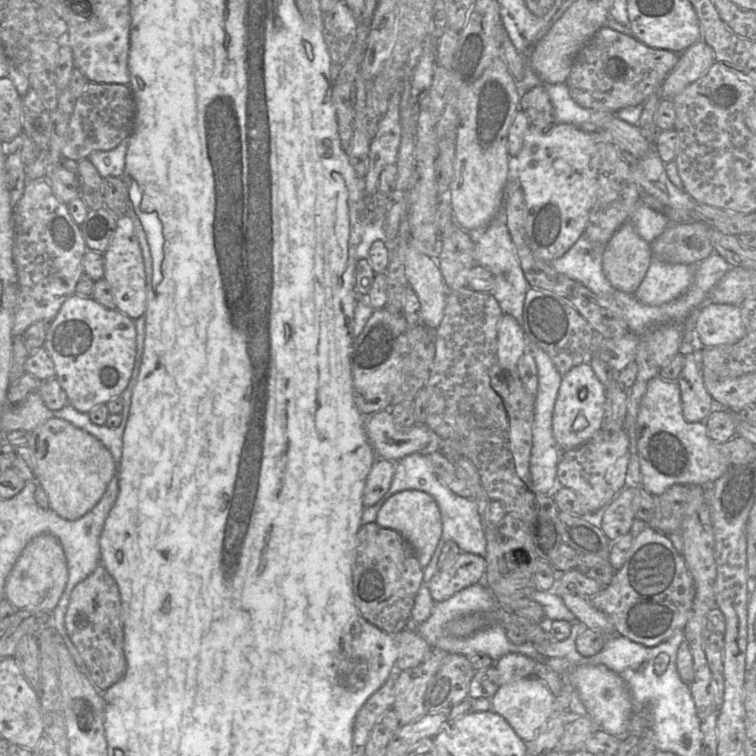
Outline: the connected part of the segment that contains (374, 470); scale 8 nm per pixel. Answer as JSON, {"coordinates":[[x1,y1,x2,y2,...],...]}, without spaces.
{"coordinates":[[379,458,371,468,364,487,364,508,376,504,390,488,395,473,395,462]]}

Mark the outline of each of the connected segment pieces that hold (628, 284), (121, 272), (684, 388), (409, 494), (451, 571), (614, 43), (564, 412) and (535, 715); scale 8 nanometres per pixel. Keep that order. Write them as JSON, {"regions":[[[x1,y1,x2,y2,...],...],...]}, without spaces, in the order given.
{"regions":[[[630,221,624,223,605,247,603,272,610,284,622,292,634,294,652,261,651,246,636,232]],[[126,214,116,220,111,242,103,253,104,279,111,287,116,309,132,320,145,315,147,308,146,273,140,245,131,218]],[[699,350,685,354,684,366,677,379,681,392,684,418,689,422,704,422,715,404,706,389]],[[403,490,390,496,381,506,376,523,399,532,413,547,421,567,430,562,442,536,442,518,434,498,421,490]],[[460,553,447,569,437,571,426,585,434,602,442,602,460,590,482,582,485,571,484,557]],[[607,25,589,38,576,55,565,81,573,100,584,108,617,113,629,106,644,104,673,70,679,54,651,48,632,34,623,34]],[[588,361,574,366,562,376,552,417,553,434,562,451,580,446,602,429,605,402,606,388]],[[519,678,500,686,491,698,491,710,503,717,524,743,529,743,536,738,541,727,551,717,554,698,549,688,540,679]]]}

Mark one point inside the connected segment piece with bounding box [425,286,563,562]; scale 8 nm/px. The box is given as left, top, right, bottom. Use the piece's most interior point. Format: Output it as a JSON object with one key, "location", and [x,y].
{"location":[473,398]}

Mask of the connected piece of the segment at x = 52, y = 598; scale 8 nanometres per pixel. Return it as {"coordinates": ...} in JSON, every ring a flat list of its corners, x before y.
{"coordinates":[[42,533,22,550,5,583,4,597,17,609,51,613,56,607,68,580,64,550,56,537]]}

